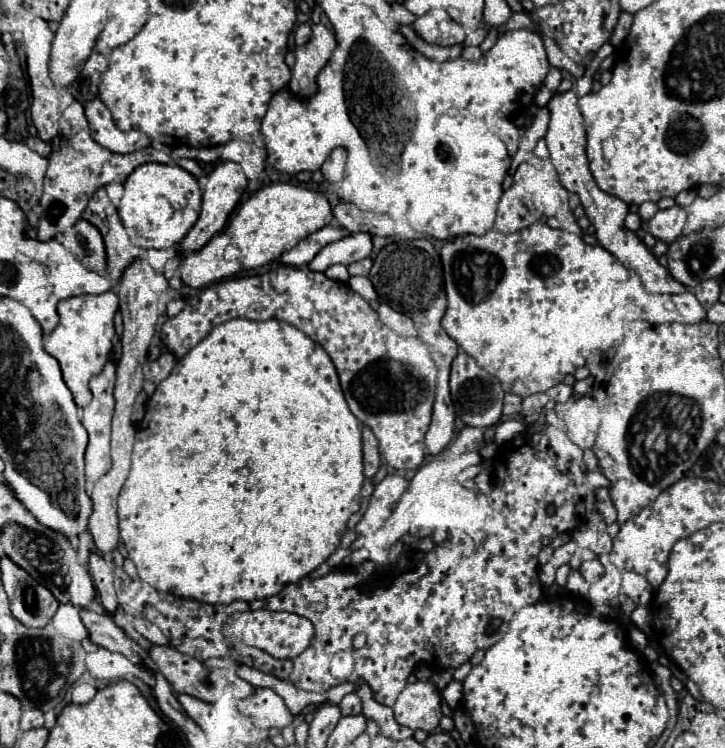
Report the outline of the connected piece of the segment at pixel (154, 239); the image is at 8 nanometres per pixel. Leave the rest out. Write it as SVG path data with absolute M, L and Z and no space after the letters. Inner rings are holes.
M141 164L125 180L119 216L131 242L141 248L171 248L181 242L195 224L201 210L201 188L197 178L177 164Z

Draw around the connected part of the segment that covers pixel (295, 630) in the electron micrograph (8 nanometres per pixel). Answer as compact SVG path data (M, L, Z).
M247 610L243 614L239 614L229 632L241 640L241 642L247 642L249 646L255 646L255 648L261 648L265 652L269 652L271 656L275 658L295 658L299 656L307 646L309 646L309 640L313 636L313 624L303 618L303 616L297 616L297 614L291 614L291 612L269 612L269 610Z

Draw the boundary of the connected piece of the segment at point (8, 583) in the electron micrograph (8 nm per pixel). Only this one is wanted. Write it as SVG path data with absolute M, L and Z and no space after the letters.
M7 556L1 558L1 576L11 602L11 612L21 624L41 628L53 618L59 602L45 586L39 586Z

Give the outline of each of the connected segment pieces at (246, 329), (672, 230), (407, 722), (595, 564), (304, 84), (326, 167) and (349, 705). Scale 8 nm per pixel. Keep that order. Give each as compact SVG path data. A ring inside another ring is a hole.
M235 318L215 326L193 350L177 360L169 378L165 378L149 398L145 418L137 424L133 464L127 482L119 494L119 532L127 546L129 558L135 562L139 578L161 592L171 592L181 598L193 598L207 604L231 604L233 600L255 600L277 595L285 584L299 582L323 564L341 542L351 514L361 508L363 488L363 454L361 454L361 424L349 412L343 398L335 366L327 352L299 328L285 320L245 320ZM187 536L201 536L201 544L187 544Z
M673 206L669 210L659 210L649 220L649 232L663 242L673 242L681 236L685 228L685 210L681 206Z
M413 682L409 684L397 698L395 702L395 718L401 726L407 726L411 730L425 730L425 732L431 732L439 726L439 720L441 720L441 698L437 694L437 688L431 684L431 682Z
M591 560L591 562L583 562L581 568L579 568L579 572L581 572L581 576L591 584L591 582L595 582L599 576L603 576L603 566L601 566L599 560Z
M311 24L311 38L307 44L295 50L295 66L291 70L289 90L299 98L309 98L313 92L317 92L315 76L317 72L327 64L331 52L335 50L335 34L323 26L323 24Z
M335 148L329 154L329 158L325 160L325 164L321 166L321 172L323 172L323 176L325 176L327 182L337 184L337 182L343 180L343 176L345 176L345 160L347 160L345 148Z
M355 692L347 694L343 698L343 702L339 704L339 708L341 708L343 716L357 716L357 714L361 714L361 700L359 700L359 696Z

